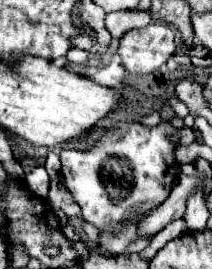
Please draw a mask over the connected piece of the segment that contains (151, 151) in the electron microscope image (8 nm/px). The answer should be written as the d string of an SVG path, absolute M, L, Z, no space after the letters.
M122 123L118 129L108 131L90 151L62 149L60 159L62 159L64 185L80 205L82 219L86 223L92 223L100 231L110 233L110 231L118 231L120 225L128 223L134 215L142 215L142 211L150 211L158 207L168 197L178 171L178 163L174 157L176 145L168 141L168 135L172 133L174 127L170 123L160 123L158 127L146 127L140 123Z

